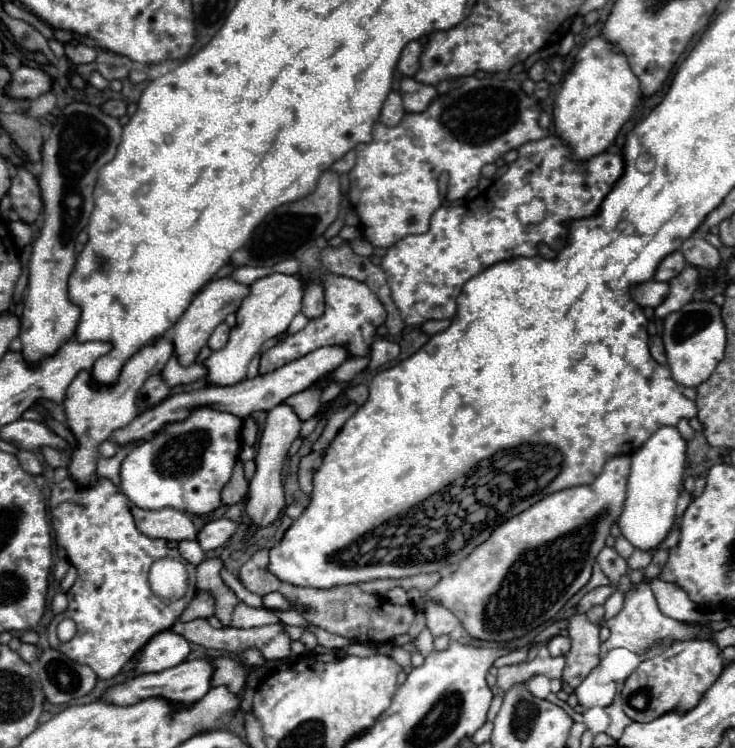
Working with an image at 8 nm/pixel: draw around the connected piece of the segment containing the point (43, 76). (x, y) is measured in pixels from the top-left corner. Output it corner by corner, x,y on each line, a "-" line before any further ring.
23,65
13,73
11,87
7,87
5,93
13,99
37,99
41,95
51,93
53,85
55,81
47,71

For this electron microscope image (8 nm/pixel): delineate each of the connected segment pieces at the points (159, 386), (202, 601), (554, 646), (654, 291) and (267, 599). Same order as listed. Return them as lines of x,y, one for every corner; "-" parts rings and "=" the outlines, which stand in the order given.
153,375
149,377
143,387
139,389
139,395
137,395
137,409
139,411
145,411
145,409
151,409
155,407
161,399
165,399
169,395
169,387
161,381
159,375
=
197,591
197,595
193,597
193,601
189,603
189,607
183,611
181,619
183,621
193,621
193,619
209,619
215,611
215,601
209,593
205,591
=
555,635
549,643
547,643
547,649
549,649
549,655
565,655
571,647
571,641
569,637
563,637
563,635
=
645,281
631,287
631,297
641,307
657,307
668,294
669,284
659,281
=
269,593
269,595
265,595
265,597
263,597
263,603
265,603
267,609
287,609
287,607
291,607
291,605
283,599
283,595
279,595
279,593

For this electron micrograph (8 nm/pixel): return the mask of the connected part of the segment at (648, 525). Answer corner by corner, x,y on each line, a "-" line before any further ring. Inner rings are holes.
661,427
631,459
627,499
617,519
623,537
641,551
653,551
669,533
675,521
675,505
685,469
685,439
675,427

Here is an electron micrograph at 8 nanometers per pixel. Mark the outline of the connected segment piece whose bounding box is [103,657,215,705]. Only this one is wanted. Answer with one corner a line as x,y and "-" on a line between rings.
201,657
201,659
193,659
193,661
183,661
177,667
171,667
167,671
131,677
125,683
107,689
105,695
103,695
103,699
109,701
109,703
115,703
115,705
131,705
131,703
137,703
141,699
157,695
157,697
165,697
165,699
175,701
175,703
191,705
191,703
199,701
209,691
211,677
215,673
215,663
213,661
215,661
213,657

